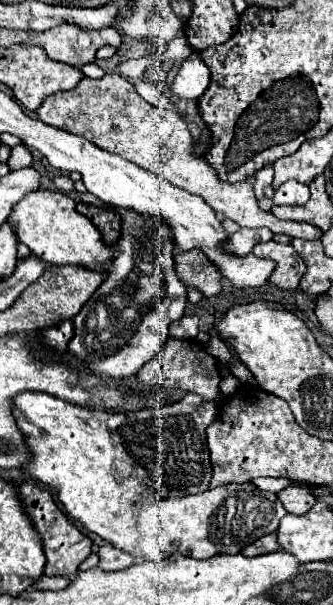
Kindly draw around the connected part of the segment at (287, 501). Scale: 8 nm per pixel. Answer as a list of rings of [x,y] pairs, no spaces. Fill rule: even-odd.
[[[296,483],[276,493],[276,497],[282,501],[284,509],[294,515],[302,515],[310,511],[310,507],[316,503],[316,497],[310,493],[310,489],[306,485],[296,485]]]

